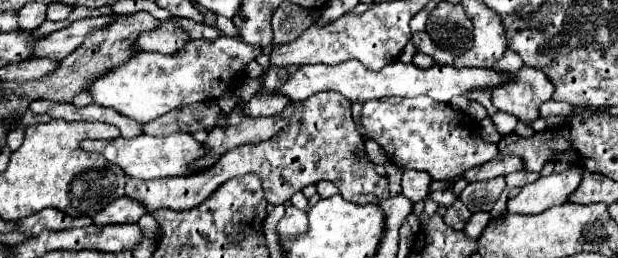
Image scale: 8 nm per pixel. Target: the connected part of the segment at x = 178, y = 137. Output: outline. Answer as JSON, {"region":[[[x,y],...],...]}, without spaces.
{"region":[[[172,133],[166,137],[152,137],[152,135],[140,135],[136,139],[118,137],[112,141],[90,141],[86,139],[82,143],[84,151],[96,151],[102,153],[108,161],[120,165],[128,177],[134,179],[154,179],[154,177],[168,177],[168,175],[188,175],[192,173],[192,163],[206,155],[206,147],[198,143],[190,133]]]}

